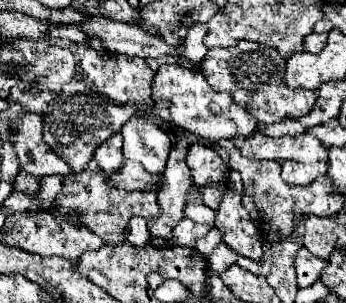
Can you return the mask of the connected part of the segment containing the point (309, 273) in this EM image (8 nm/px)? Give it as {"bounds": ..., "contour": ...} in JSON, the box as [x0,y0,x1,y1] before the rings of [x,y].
{"bounds":[295,247,327,287],"contour":[[[301,247],[297,251],[295,257],[295,269],[297,269],[297,283],[299,287],[307,287],[313,281],[317,281],[317,277],[321,275],[321,271],[327,267],[327,261],[311,255],[305,247]]]}

